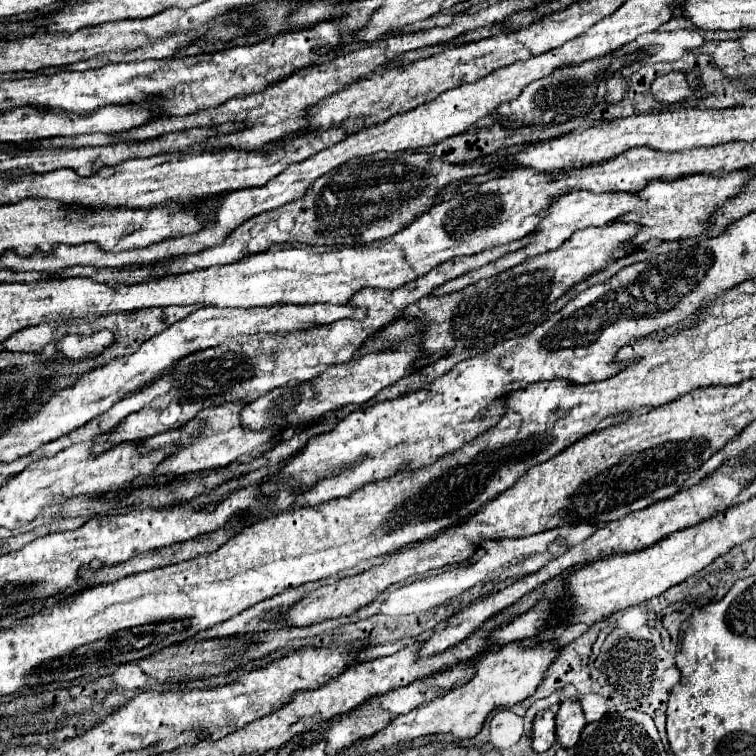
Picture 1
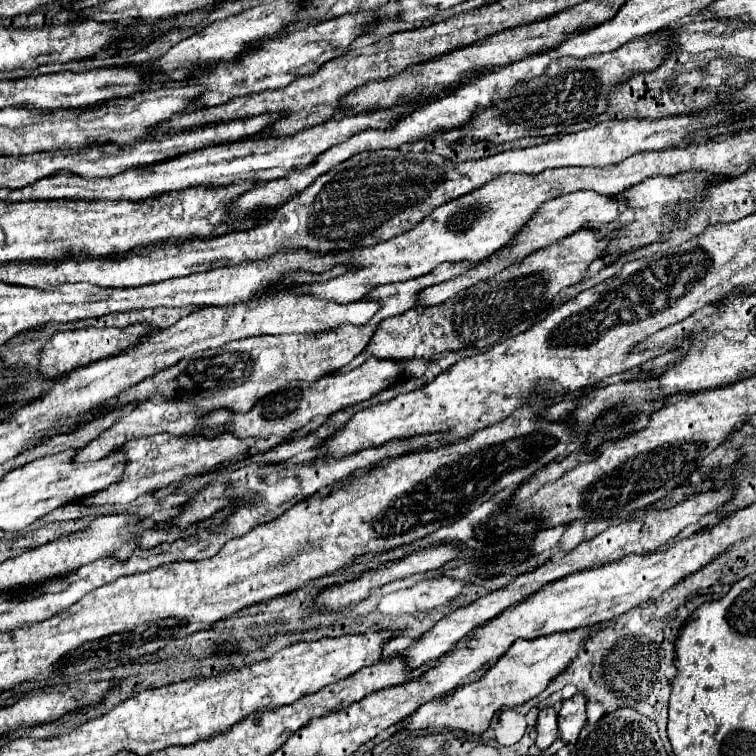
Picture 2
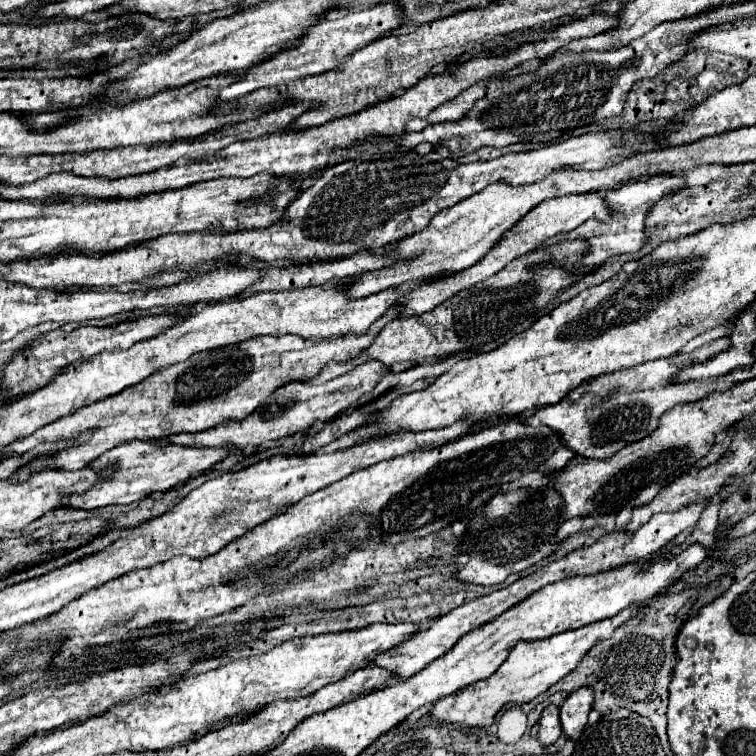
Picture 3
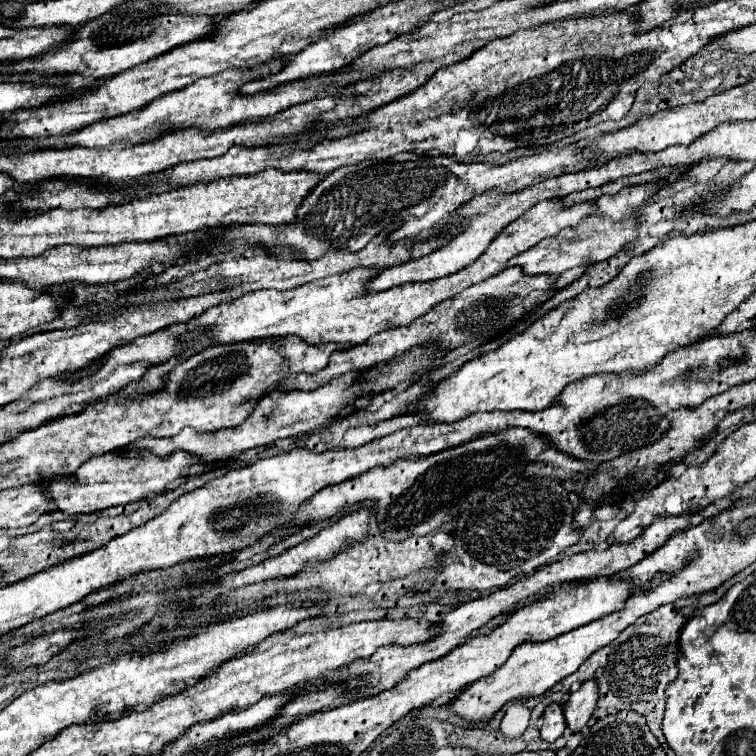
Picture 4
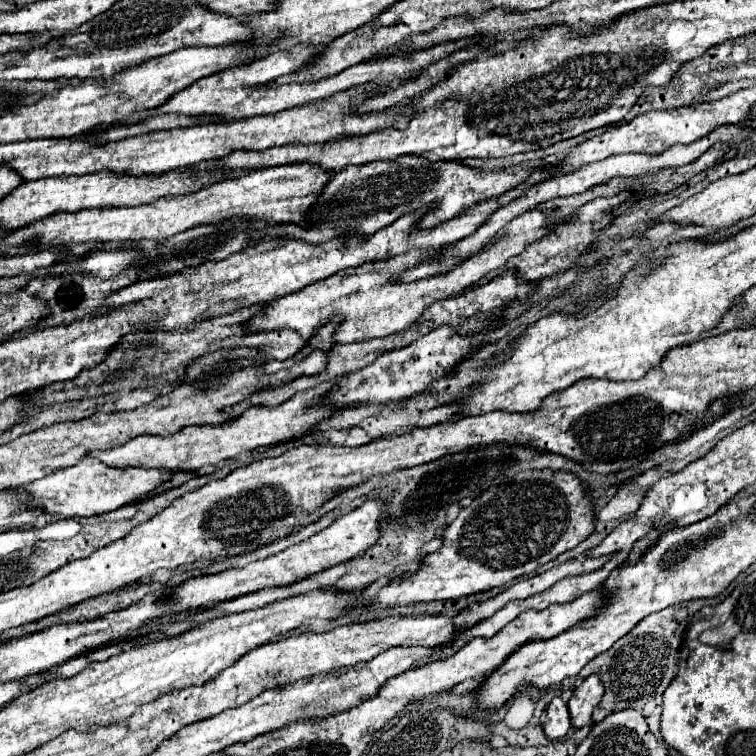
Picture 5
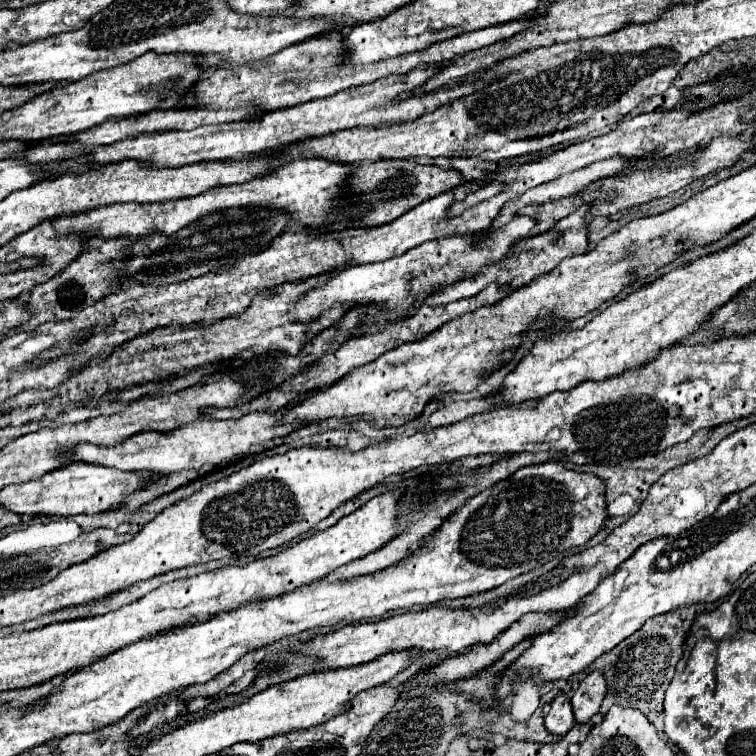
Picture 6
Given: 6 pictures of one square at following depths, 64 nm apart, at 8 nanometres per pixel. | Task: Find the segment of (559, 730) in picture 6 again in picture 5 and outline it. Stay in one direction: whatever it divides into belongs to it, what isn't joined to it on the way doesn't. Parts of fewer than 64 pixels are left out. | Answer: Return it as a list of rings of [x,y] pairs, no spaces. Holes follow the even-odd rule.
[[[554,698],[546,708],[546,722],[544,722],[544,734],[548,740],[560,740],[570,730],[570,714],[568,706],[562,698]]]

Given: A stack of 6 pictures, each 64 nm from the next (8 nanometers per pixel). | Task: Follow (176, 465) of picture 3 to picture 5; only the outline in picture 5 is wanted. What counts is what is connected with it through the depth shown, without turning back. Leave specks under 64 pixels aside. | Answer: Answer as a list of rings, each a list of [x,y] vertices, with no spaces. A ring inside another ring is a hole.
[[[86,458],[72,468],[58,470],[22,488],[34,496],[32,498],[34,504],[40,504],[50,514],[60,514],[64,518],[76,518],[76,516],[104,514],[124,504],[136,502],[138,498],[146,496],[146,492],[152,492],[160,484],[164,484],[172,474],[174,470],[166,470],[166,468],[162,470],[158,468],[114,468],[114,466],[102,464],[100,460]]]

